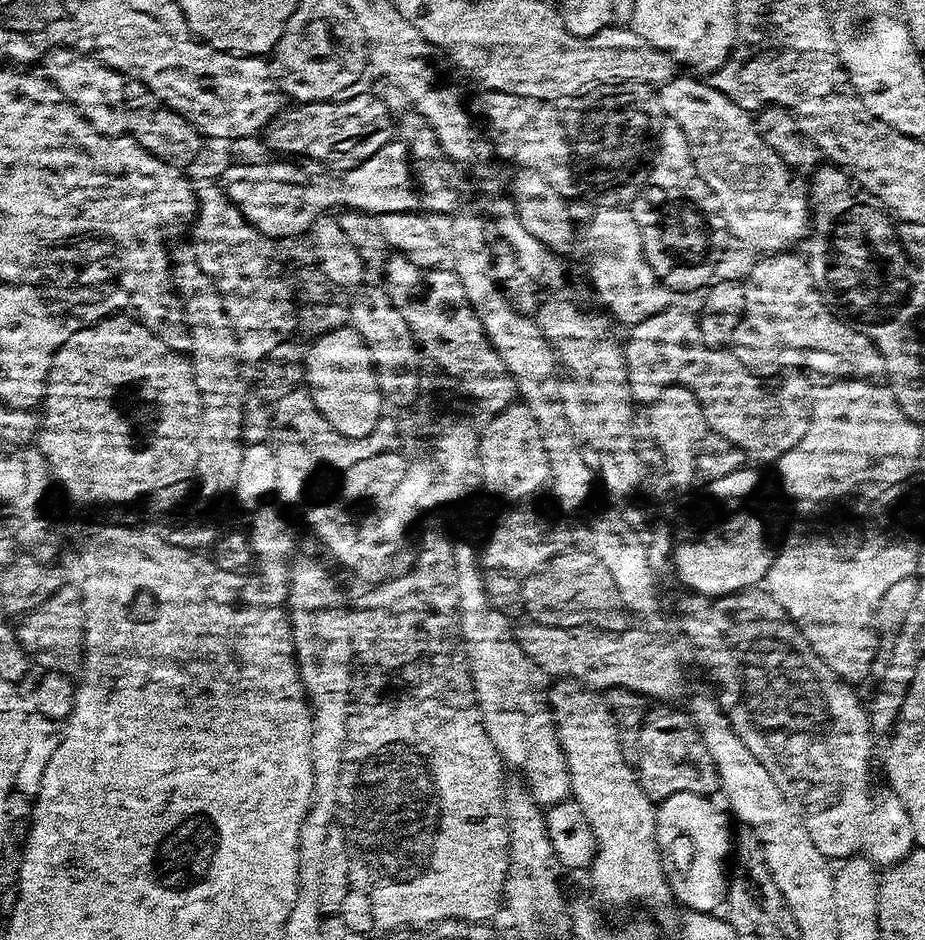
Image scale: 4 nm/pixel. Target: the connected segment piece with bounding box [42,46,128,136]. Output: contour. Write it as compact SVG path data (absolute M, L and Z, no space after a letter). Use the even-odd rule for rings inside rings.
M58 46L53 52L45 51L43 75L68 99L103 136L122 136L128 130L124 110L125 77L89 55L81 55L70 47Z

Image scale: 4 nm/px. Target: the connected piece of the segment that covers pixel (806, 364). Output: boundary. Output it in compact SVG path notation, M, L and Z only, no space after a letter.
M768 254L752 268L748 280L743 281L745 288L744 317L734 331L731 347L738 359L746 362L751 370L780 369L791 365L811 370L817 368L824 378L855 378L875 381L876 376L884 376L884 359L869 336L864 335L859 327L845 324L827 304L816 288L814 278L808 269L807 259L803 255Z

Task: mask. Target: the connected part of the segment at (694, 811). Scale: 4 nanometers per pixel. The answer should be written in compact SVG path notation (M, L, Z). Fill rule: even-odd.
M674 794L670 798L659 801L658 807L656 808L656 847L660 850L660 855L664 862L664 872L668 876L668 885L672 887L673 897L678 901L681 900L685 904L684 908L694 911L694 912L706 912L706 913L715 913L717 911L716 907L721 907L722 901L726 896L726 864L724 868L724 859L729 859L730 849L734 844L734 836L730 831L728 833L728 820L729 817L725 815L723 811L719 812L718 809L712 805L713 801L707 796L699 796L698 794Z

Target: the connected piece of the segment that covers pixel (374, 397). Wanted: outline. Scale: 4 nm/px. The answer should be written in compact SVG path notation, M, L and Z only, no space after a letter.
M352 326L338 327L324 336L313 339L308 357L302 360L302 372L317 409L333 433L359 441L373 435L381 423L380 411L386 405L377 369L363 337Z

